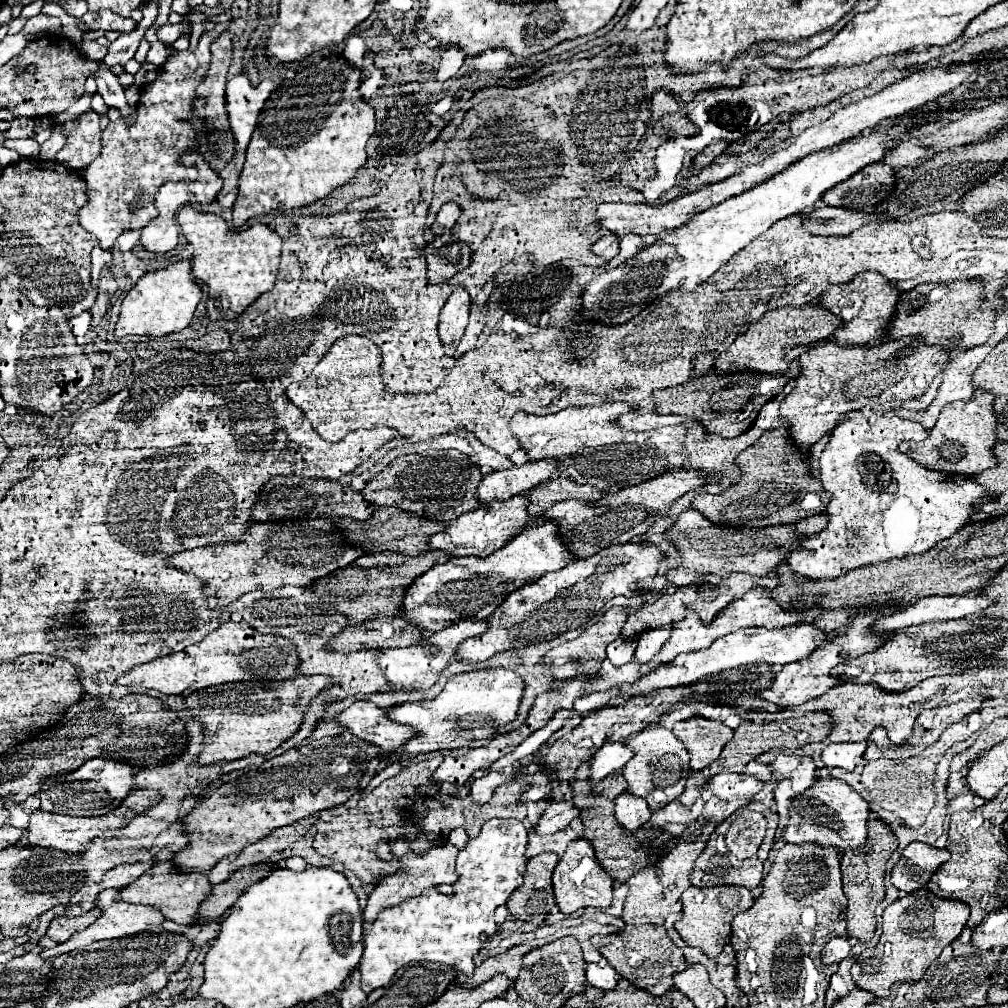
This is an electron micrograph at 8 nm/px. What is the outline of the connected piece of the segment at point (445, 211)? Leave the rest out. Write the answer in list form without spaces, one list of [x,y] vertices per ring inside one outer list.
[[[453,201],[443,203],[439,213],[437,213],[437,217],[435,217],[435,221],[433,221],[431,231],[435,235],[441,235],[445,229],[451,229],[455,225],[455,221],[459,219],[459,213],[461,213],[461,209],[459,209],[457,203],[453,203]]]

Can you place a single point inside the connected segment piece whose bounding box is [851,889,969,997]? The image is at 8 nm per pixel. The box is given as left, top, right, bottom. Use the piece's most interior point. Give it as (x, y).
(916, 927)

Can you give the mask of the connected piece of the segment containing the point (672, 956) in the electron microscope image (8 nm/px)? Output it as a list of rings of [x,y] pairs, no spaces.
[[[627,925],[619,933],[593,935],[589,941],[623,979],[631,981],[631,985],[637,985],[637,989],[643,989],[651,995],[663,995],[667,989],[671,989],[673,987],[671,975],[687,967],[683,951],[673,945],[673,941],[665,933],[665,927]]]

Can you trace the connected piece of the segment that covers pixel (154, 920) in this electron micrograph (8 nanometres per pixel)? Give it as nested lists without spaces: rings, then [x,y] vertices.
[[[105,889],[99,893],[97,897],[97,907],[101,909],[101,917],[89,925],[87,929],[83,929],[81,933],[75,933],[69,941],[63,941],[63,943],[55,943],[55,947],[41,947],[41,955],[47,957],[47,959],[53,959],[61,953],[67,953],[67,951],[73,951],[73,949],[79,949],[79,947],[85,947],[93,941],[101,941],[101,939],[115,939],[115,937],[125,937],[125,935],[135,935],[135,933],[141,933],[145,931],[145,927],[149,925],[159,925],[165,917],[161,915],[159,909],[155,907],[147,907],[147,905],[131,905],[131,903],[123,903],[117,899],[117,889]]]

